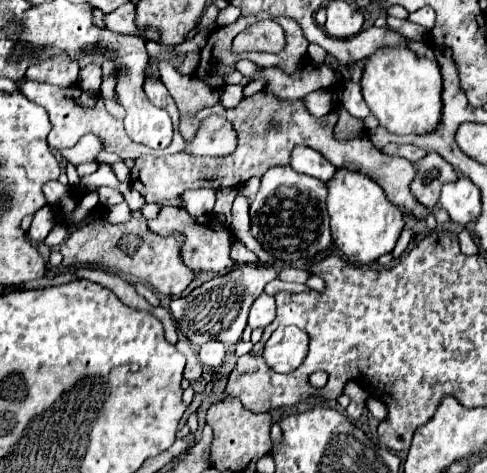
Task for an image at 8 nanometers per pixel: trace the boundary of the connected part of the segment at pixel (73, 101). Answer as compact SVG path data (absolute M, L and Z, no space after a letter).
M19 78L17 88L35 104L47 108L49 120L53 126L49 132L49 146L53 150L71 148L79 142L79 138L83 134L91 132L101 138L103 148L107 152L115 152L121 160L137 160L141 154L151 154L151 150L147 146L139 146L127 138L127 134L123 130L123 120L115 120L105 110L105 104L103 104L103 98L99 92L87 92L83 88L59 88L59 86L51 86L45 82L33 82L27 78Z

